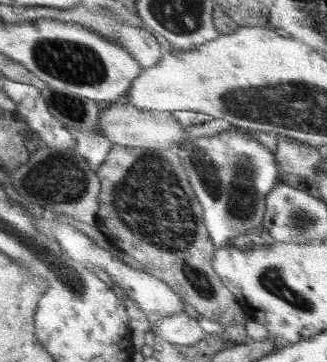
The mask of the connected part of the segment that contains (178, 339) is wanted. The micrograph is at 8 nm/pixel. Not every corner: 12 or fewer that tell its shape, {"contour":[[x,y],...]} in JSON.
{"contour":[[186,312],[159,319],[150,330],[176,345],[206,338],[197,319]]}

